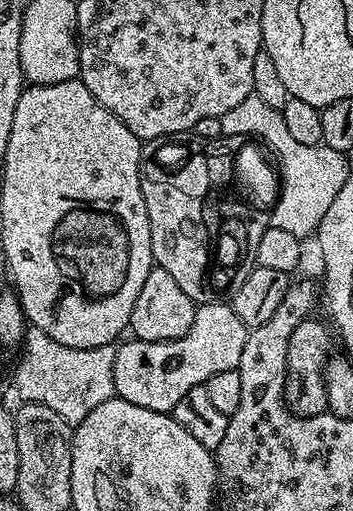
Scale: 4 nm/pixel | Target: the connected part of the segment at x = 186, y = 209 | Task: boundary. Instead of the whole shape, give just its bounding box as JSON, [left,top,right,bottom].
[138,132,272,304]

